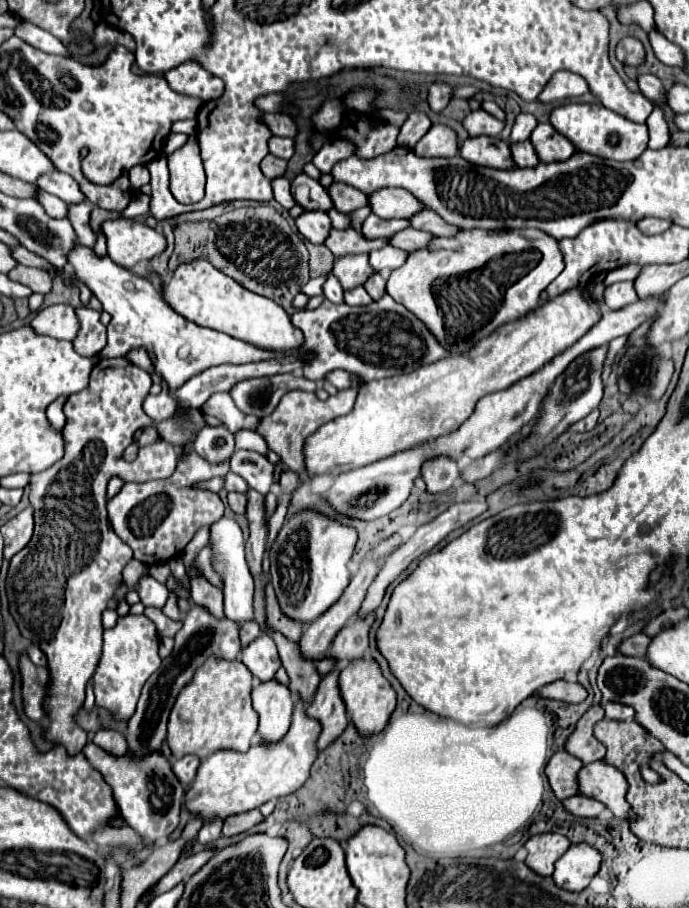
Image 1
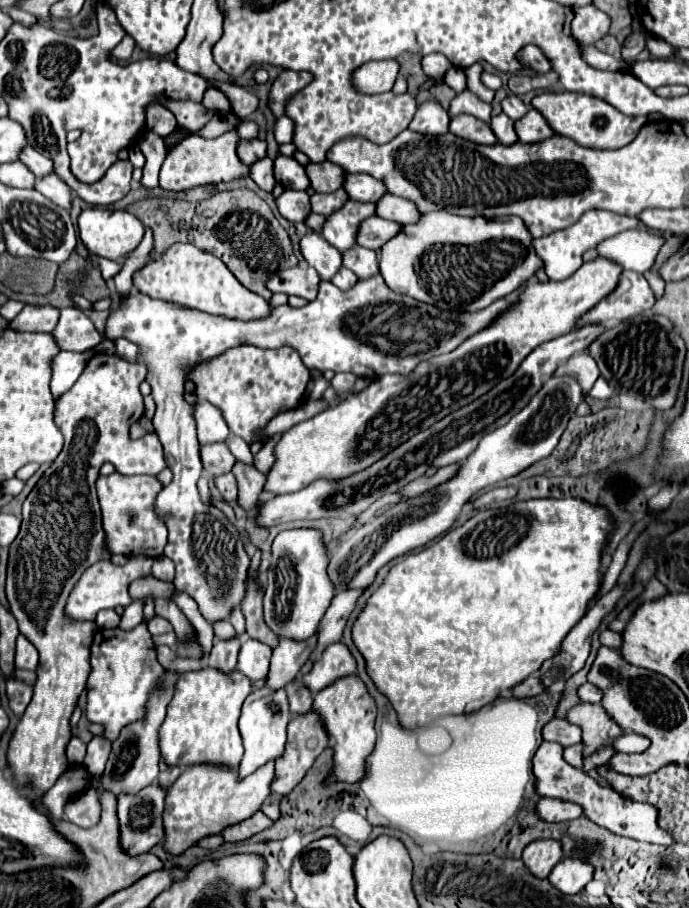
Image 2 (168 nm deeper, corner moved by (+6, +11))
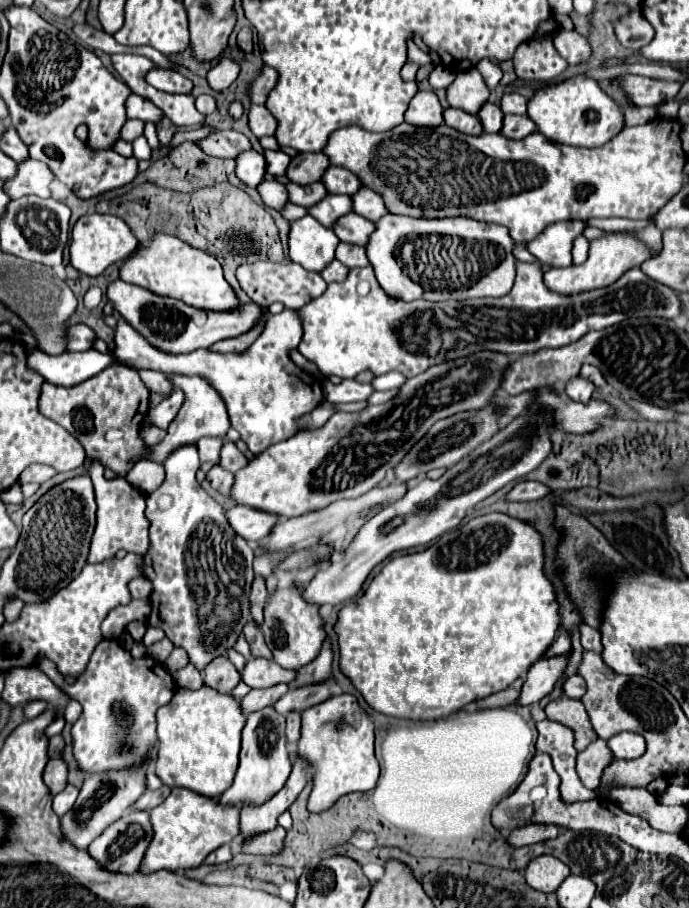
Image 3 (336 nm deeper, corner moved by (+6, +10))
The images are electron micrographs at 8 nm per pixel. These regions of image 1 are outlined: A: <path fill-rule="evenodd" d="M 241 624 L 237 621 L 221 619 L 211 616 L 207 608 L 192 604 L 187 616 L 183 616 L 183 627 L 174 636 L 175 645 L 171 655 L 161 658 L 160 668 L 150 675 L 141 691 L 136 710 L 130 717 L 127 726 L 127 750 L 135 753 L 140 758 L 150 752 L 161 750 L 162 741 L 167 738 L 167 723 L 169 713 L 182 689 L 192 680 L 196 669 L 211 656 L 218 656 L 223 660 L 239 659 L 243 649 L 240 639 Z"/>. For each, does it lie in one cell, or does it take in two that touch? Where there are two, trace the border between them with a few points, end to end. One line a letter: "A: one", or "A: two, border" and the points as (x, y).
A: one

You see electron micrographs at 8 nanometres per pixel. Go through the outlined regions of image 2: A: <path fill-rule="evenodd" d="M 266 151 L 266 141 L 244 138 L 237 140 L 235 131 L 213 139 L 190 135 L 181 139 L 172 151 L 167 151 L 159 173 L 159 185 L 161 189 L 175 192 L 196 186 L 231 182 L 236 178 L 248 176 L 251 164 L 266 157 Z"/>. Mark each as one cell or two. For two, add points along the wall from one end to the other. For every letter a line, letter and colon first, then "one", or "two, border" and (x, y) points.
A: two, border (237, 140), (234, 151), (238, 159), (248, 167)

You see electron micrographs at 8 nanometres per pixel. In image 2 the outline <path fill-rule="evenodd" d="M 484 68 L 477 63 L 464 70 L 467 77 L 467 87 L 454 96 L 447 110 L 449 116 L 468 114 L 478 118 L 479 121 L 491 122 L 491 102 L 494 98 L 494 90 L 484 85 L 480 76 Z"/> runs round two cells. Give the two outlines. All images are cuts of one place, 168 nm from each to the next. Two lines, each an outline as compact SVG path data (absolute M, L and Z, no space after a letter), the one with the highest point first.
M480 63L466 68L464 70L464 73L467 77L467 87L468 90L473 92L473 94L476 94L476 96L480 97L480 99L483 99L483 102L491 103L494 98L495 92L494 90L487 88L482 80L480 80L480 76L482 76L483 71L484 68Z
M468 87L454 96L447 111L451 117L468 114L479 121L491 122L491 103L483 102L483 99L468 90Z

